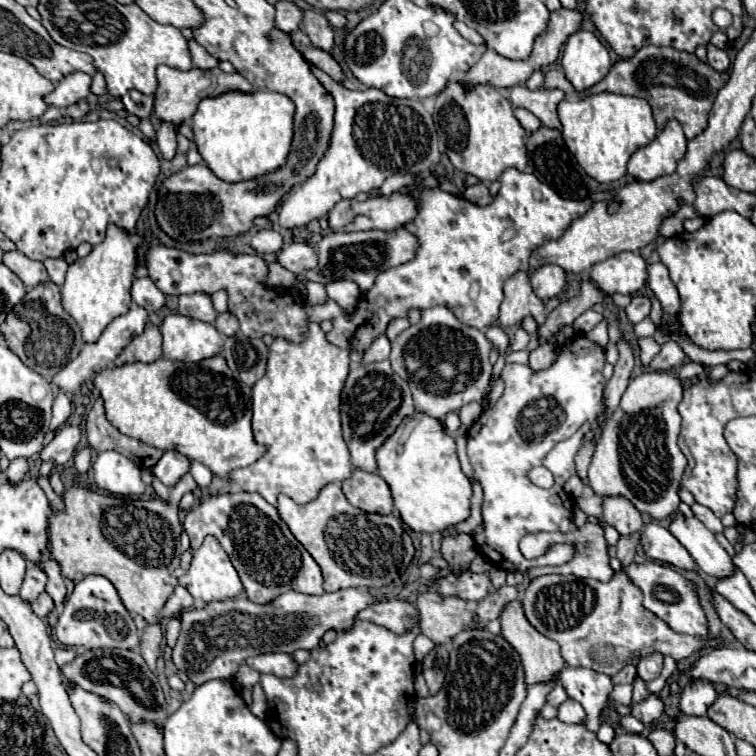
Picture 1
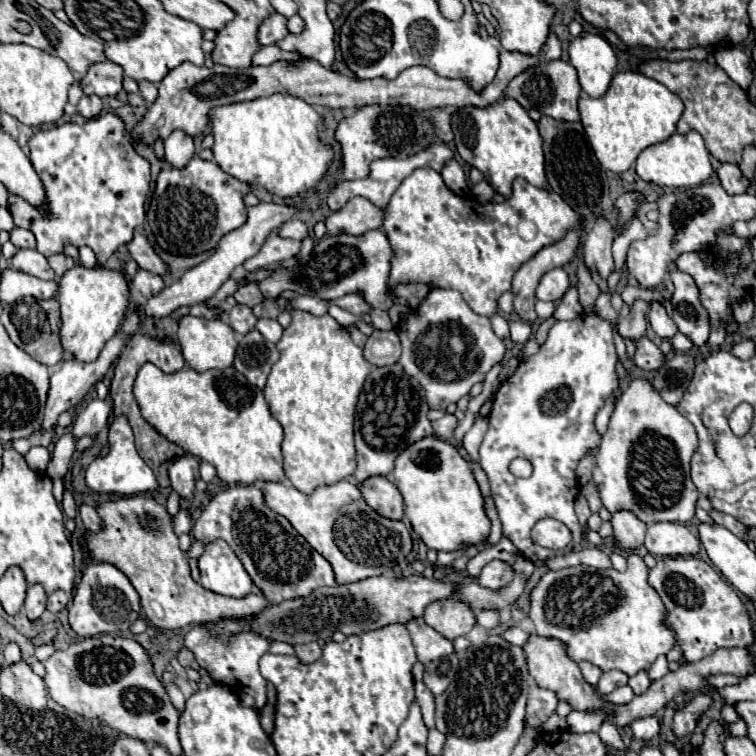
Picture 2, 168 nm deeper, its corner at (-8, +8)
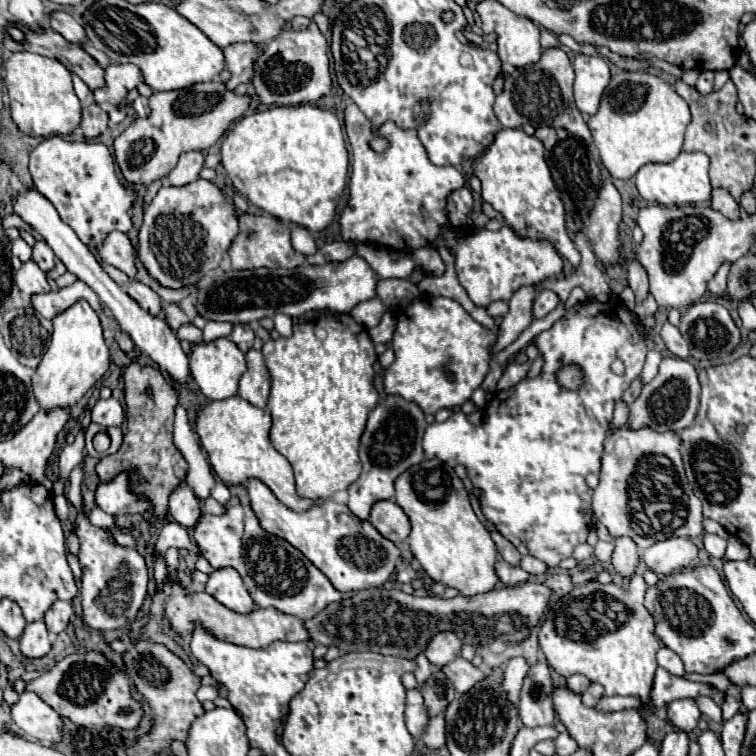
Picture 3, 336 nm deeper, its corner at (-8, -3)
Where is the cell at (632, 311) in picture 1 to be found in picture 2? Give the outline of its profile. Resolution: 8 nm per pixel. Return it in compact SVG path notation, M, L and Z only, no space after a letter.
M652 302L652 308L648 312L648 322L660 338L672 338L678 332L674 320L666 314L666 310L660 302Z

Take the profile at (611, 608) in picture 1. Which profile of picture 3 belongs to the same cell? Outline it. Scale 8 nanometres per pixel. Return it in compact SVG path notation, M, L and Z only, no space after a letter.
M632 575L632 577L630 577L626 583L622 583L622 585L616 585L616 583L602 585L602 583L598 583L598 581L588 581L588 583L584 583L584 585L572 587L570 593L562 595L562 597L548 609L546 619L542 621L540 631L538 631L538 643L540 643L540 649L542 649L542 653L544 653L546 661L548 661L548 665L550 665L556 673L560 673L562 677L566 677L566 679L572 677L574 673L586 675L592 683L600 683L600 685L604 687L604 695L636 695L636 697L642 699L642 703L648 703L648 695L650 695L652 681L654 681L654 671L656 671L656 667L658 667L658 663L656 663L656 653L658 653L658 649L660 649L660 641L658 641L656 633L654 633L656 621L654 621L654 617L648 613L648 609L646 609L644 603L642 603L644 591L646 591L646 583L644 583L642 575Z

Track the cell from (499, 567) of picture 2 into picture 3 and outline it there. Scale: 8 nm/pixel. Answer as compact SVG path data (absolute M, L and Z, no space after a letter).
M498 561L498 563L496 563L496 575L498 575L500 583L504 583L504 585L508 585L508 587L518 585L518 583L526 583L526 581L530 579L530 575L528 575L524 569L514 567L514 565L506 563L506 561Z

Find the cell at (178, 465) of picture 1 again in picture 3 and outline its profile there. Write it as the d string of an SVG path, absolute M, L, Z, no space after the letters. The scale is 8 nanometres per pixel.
M182 481L174 493L170 495L170 515L174 517L176 523L180 523L182 527L190 529L198 523L202 511L200 511L200 499L194 495L194 491L188 487L186 481Z

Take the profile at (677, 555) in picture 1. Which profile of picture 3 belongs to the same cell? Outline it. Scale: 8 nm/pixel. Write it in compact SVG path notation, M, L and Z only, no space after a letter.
M670 537L664 541L656 541L652 547L642 551L642 559L648 569L658 575L668 575L676 569L688 567L698 557L698 547L684 537Z

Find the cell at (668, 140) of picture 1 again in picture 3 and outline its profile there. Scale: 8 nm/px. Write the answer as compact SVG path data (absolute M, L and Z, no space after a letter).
M682 151L670 163L648 163L636 173L636 187L646 201L660 205L680 205L680 203L702 203L710 199L710 177L708 177L710 159L704 153L686 153Z

